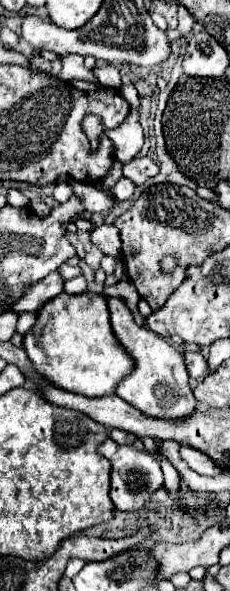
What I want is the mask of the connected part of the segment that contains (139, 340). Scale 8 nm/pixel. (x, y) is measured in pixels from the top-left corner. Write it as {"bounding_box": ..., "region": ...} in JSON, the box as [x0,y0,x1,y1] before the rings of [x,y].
{"bounding_box":[109,297,197,419],"region":[[[109,297],[109,313],[111,313],[111,327],[117,341],[123,345],[127,355],[133,359],[133,371],[117,385],[115,393],[125,399],[135,409],[151,415],[151,417],[165,417],[165,419],[179,419],[195,411],[197,399],[189,387],[189,375],[183,363],[183,355],[163,337],[155,335],[153,331],[135,323],[133,313],[127,309],[125,301],[119,297]]]}

